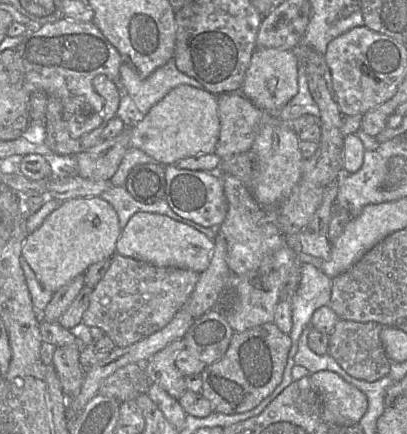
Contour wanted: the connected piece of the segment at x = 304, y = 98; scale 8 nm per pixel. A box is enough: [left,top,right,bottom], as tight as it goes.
[278,61,319,121]

